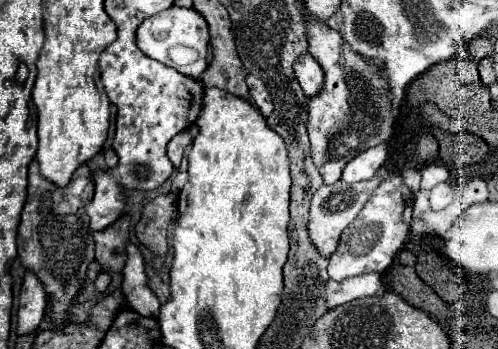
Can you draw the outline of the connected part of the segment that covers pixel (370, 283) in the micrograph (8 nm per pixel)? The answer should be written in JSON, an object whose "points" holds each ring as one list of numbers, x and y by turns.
{"points":[[378,272,352,276,352,278,346,278,342,282,328,280,326,304,328,304,328,308,336,308,336,306,352,302,356,298,376,296,382,292,384,292,384,284,382,284,382,276]]}

